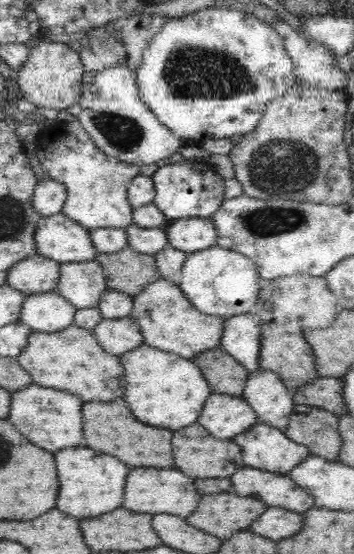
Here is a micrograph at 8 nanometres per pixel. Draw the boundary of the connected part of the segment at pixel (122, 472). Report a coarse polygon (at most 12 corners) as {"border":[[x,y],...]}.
{"border":[[86,447],[56,453],[58,509],[122,507],[130,467]]}

